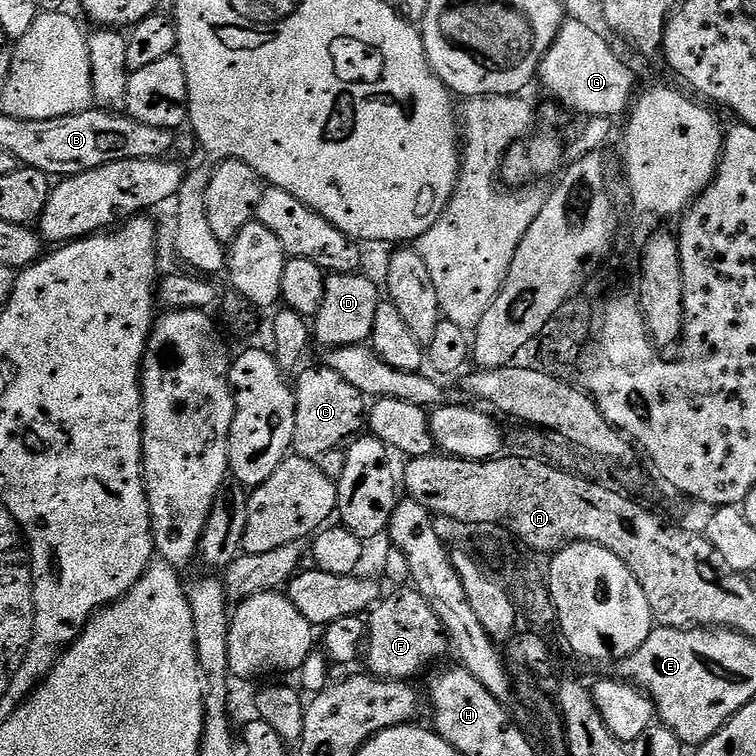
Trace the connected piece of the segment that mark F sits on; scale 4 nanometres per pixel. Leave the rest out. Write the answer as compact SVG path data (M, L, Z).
M408 590L397 591L397 596L385 595L366 616L367 671L380 680L411 681L411 676L442 659L444 648L446 652L446 633L435 610L419 592L404 591Z

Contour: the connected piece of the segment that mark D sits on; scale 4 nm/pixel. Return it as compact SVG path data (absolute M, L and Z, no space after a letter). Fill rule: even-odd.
M359 271L333 272L325 279L322 306L314 318L314 340L321 344L321 349L331 350L371 341L374 314L378 314L382 292L376 289L370 277L360 275Z

